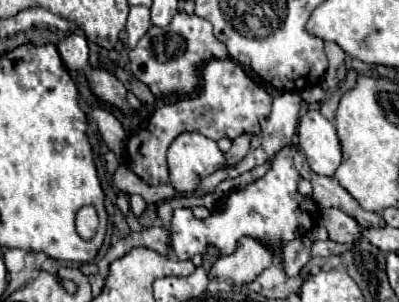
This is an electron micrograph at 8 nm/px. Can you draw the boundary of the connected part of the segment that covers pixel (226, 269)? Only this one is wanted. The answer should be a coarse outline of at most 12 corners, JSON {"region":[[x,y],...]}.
{"region":[[242,237],[210,275],[250,283],[274,263],[276,251]]}

